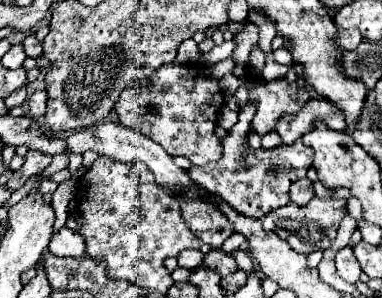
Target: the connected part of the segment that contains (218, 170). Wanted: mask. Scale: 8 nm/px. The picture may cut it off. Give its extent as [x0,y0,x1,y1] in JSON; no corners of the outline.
[188,100,314,218]

